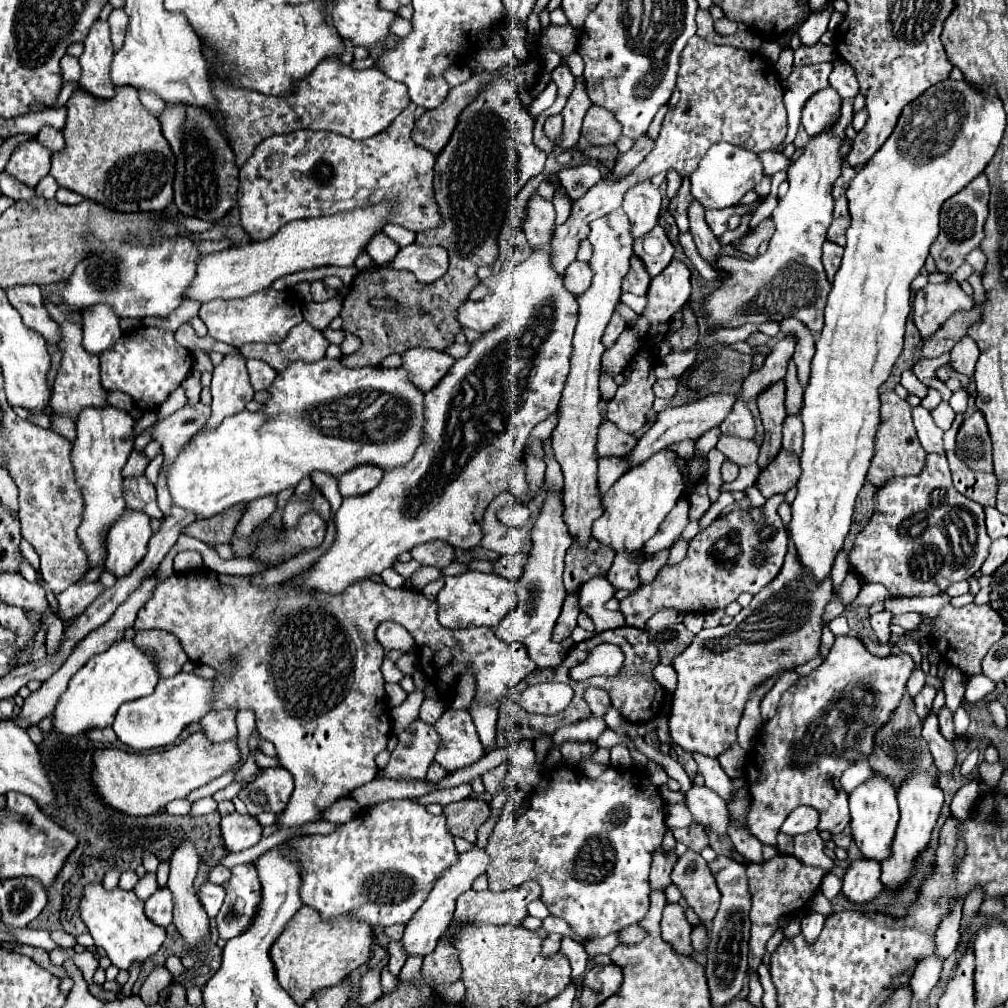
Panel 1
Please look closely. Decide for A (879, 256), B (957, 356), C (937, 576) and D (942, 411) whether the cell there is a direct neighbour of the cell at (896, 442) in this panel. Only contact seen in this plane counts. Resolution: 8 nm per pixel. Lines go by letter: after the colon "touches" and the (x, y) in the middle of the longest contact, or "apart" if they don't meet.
A: touches (875, 435)
B: apart
C: touches (904, 475)
D: apart

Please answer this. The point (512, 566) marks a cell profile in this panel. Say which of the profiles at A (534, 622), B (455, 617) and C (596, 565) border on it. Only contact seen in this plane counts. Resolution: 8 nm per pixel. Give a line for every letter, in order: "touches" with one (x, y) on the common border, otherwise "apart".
A: touches (523, 566)
B: touches (505, 577)
C: apart

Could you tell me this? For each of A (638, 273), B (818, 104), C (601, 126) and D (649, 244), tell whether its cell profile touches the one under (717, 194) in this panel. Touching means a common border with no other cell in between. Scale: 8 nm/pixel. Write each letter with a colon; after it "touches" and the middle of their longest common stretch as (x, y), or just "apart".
A: apart
B: apart
C: apart
D: apart

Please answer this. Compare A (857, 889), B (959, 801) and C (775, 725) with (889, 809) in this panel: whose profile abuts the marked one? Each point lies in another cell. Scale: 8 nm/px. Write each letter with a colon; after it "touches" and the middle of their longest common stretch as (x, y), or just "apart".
A: touches (871, 859)
B: apart
C: touches (849, 809)

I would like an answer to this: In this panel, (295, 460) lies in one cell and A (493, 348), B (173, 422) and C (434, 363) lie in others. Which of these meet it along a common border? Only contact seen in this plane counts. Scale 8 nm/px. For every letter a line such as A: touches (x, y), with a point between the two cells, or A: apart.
A: touches (419, 442)
B: touches (182, 446)
C: touches (410, 381)

